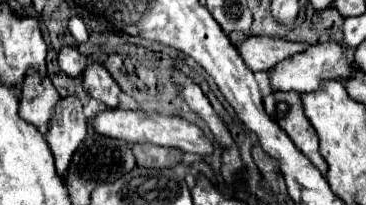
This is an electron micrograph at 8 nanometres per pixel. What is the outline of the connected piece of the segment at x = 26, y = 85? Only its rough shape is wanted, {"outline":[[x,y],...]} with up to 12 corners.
{"outline":[[29,71],[19,115],[47,131],[59,93],[45,73]]}

